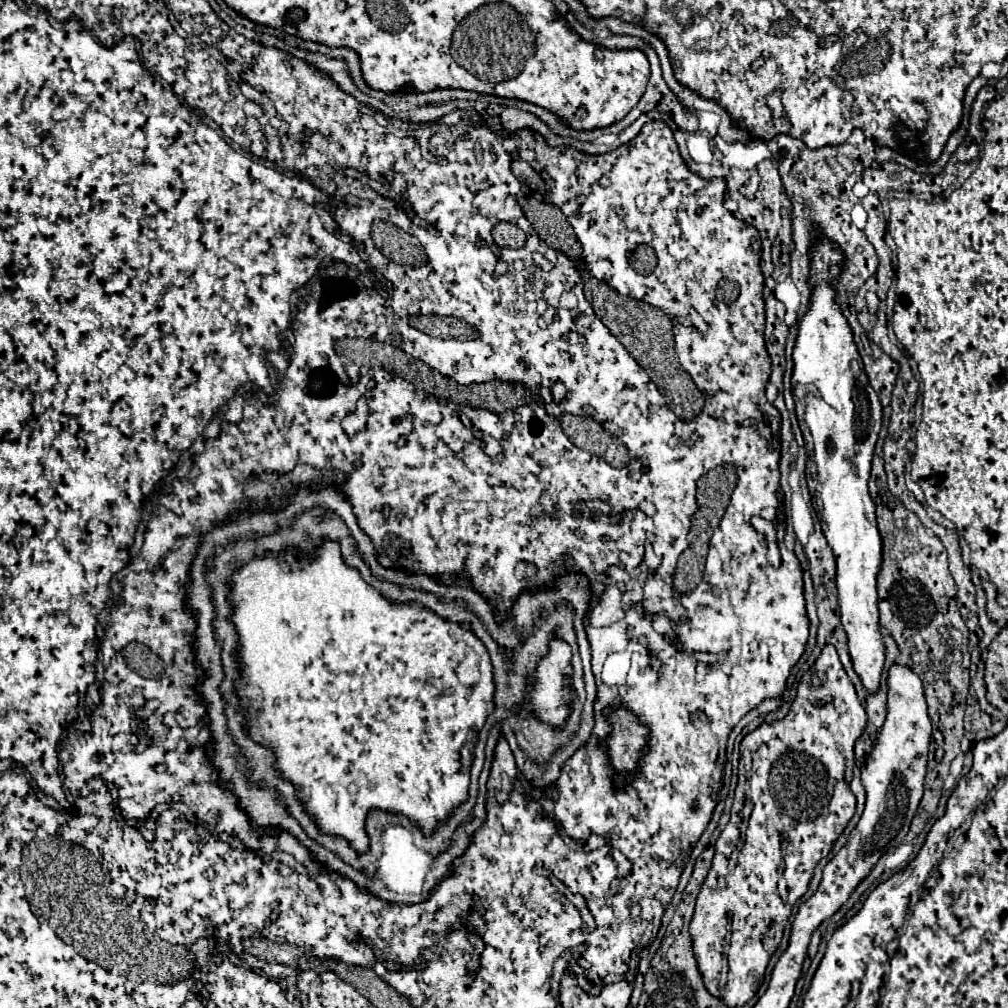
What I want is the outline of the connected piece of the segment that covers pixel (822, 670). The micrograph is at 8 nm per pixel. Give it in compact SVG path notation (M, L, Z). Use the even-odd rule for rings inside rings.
M825 646L815 664L801 676L791 712L771 726L769 724L759 726L757 730L749 732L741 742L741 750L747 750L751 754L747 796L753 804L751 814L755 814L755 818L747 818L747 826L743 826L743 806L747 806L747 798L743 798L743 792L735 792L735 802L731 808L733 820L721 832L715 844L713 866L697 896L695 914L689 926L703 982L707 990L713 996L721 998L727 1006L743 1006L747 1000L755 996L755 992L761 986L769 958L781 942L789 914L797 904L797 900L809 888L813 868L819 864L823 856L831 852L833 842L841 836L847 822L855 814L855 796L849 790L849 782L853 778L855 766L853 748L855 742L865 732L865 726L867 726L865 708L861 706L855 688L839 662L839 656L833 646ZM743 834L745 834L743 848L737 860L733 862L731 856L737 850L737 844L743 838ZM727 960L729 960L729 982L721 988L719 976Z

